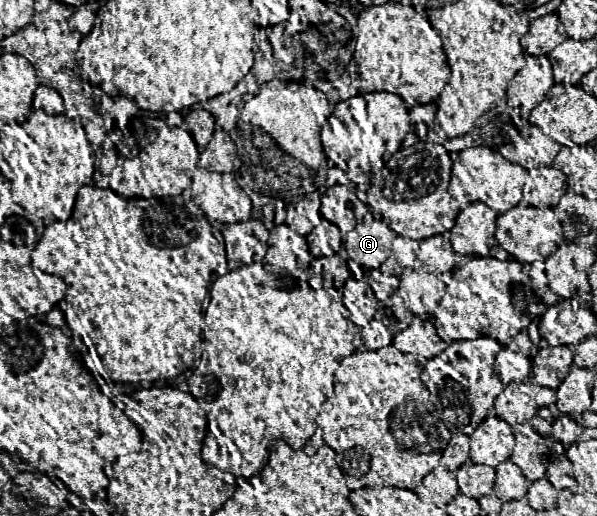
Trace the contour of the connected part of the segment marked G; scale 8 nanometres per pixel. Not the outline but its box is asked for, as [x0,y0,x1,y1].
[344,219,396,269]

